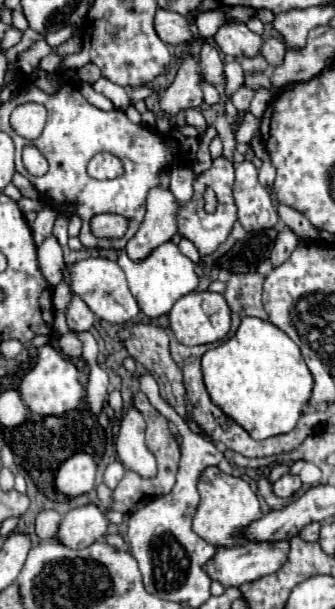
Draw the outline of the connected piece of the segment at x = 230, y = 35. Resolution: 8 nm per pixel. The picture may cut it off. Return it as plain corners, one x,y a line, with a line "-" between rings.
226,21
220,25
220,29
214,35
214,43
220,51
232,57
252,57
262,47
262,37
252,33
244,23
240,21

